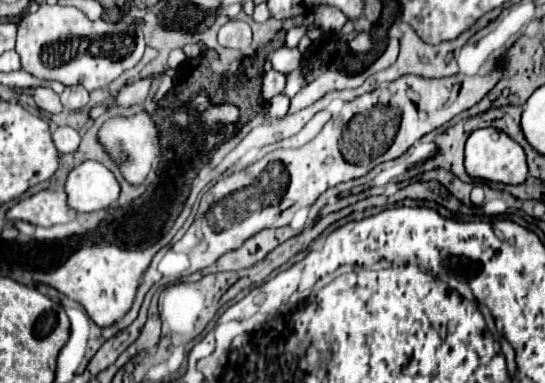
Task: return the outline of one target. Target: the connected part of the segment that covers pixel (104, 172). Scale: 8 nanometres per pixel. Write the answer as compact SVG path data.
M84 161L74 167L66 181L68 205L78 213L110 207L120 197L120 183L114 173L98 161Z

